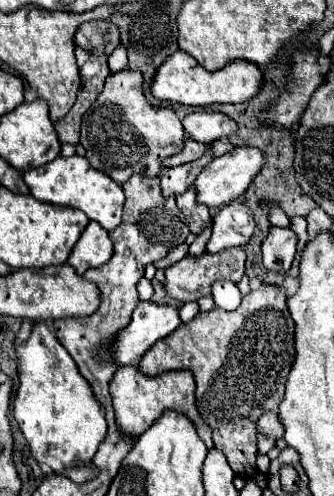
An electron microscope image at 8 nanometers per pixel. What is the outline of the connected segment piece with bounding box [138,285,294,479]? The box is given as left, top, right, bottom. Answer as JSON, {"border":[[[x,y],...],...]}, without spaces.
{"border":[[[262,285],[250,291],[236,311],[214,309],[210,313],[198,313],[186,325],[182,323],[172,335],[146,351],[138,369],[148,377],[190,369],[196,379],[196,407],[204,423],[212,429],[214,447],[224,453],[236,475],[254,479],[258,453],[256,423],[266,411],[278,413],[292,363],[294,321],[288,313],[286,297],[278,287]]]}

